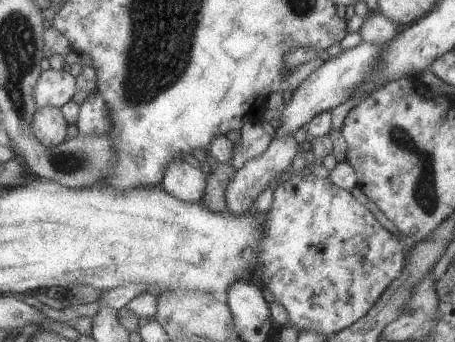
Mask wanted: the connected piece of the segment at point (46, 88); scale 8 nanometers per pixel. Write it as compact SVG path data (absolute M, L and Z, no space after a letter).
M43 71L34 87L34 100L40 107L63 107L78 92L76 79L66 71Z

